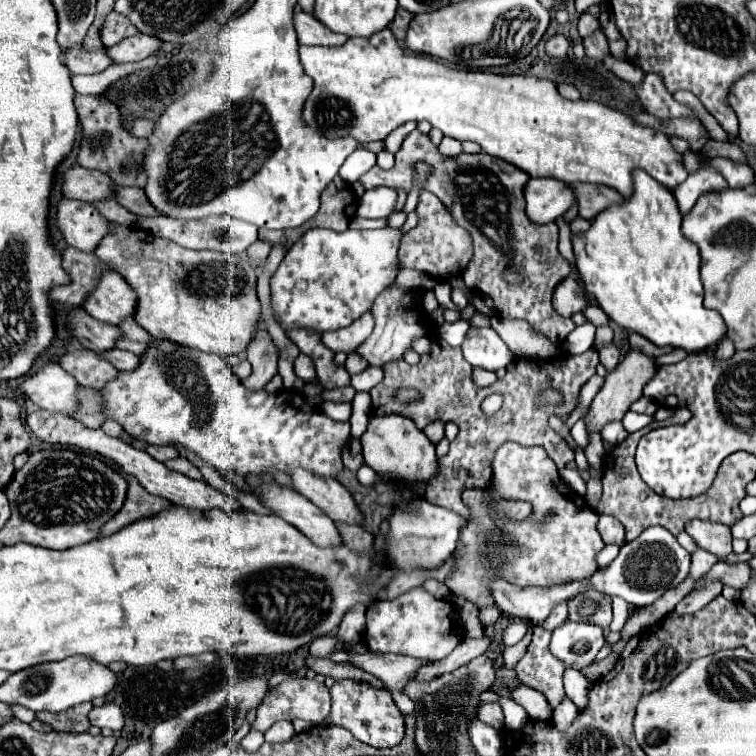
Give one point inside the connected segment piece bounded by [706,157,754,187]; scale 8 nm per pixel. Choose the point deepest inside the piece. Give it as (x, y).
(737, 175)

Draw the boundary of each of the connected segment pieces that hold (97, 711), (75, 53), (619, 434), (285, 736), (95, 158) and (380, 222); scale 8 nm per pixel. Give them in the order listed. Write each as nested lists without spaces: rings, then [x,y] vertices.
[[[106,703],[102,707],[94,707],[90,711],[90,723],[96,727],[108,727],[112,731],[118,731],[124,727],[124,713],[116,703]]]
[[[76,45],[70,51],[66,51],[66,67],[74,75],[78,75],[78,73],[100,73],[110,63],[112,63],[112,59],[108,59],[104,49],[86,53],[86,51],[82,51],[82,45]]]
[[[610,421],[604,425],[604,429],[600,431],[602,439],[610,439],[612,443],[620,443],[624,439],[624,429],[622,429],[622,423],[620,421]]]
[[[280,721],[280,723],[274,723],[266,733],[264,733],[264,739],[268,743],[278,743],[278,741],[288,741],[296,731],[292,729],[292,723],[290,721]]]
[[[76,95],[74,103],[82,119],[82,141],[76,155],[78,165],[106,173],[114,185],[144,187],[146,173],[142,169],[142,153],[146,149],[146,139],[136,139],[122,127],[118,107],[104,95]]]
[[[356,217],[350,221],[350,229],[380,229],[386,227],[386,219],[362,219]]]

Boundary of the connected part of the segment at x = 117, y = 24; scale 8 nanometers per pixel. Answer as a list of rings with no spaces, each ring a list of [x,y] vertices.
[[[112,11],[112,13],[106,17],[106,23],[102,25],[102,31],[100,31],[104,47],[112,47],[112,45],[116,45],[118,41],[122,41],[124,37],[130,37],[130,35],[134,35],[134,33],[138,33],[138,29],[136,29],[126,17],[122,17],[122,15],[116,13],[116,11]]]

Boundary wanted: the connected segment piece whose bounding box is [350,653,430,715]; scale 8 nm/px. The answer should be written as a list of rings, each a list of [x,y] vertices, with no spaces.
[[[364,653],[364,655],[352,655],[350,661],[356,667],[362,667],[364,671],[376,675],[386,689],[392,693],[392,699],[396,707],[406,715],[414,711],[414,703],[404,693],[404,683],[412,679],[412,673],[416,673],[420,667],[428,665],[428,659],[414,659],[406,655],[378,655],[378,653]]]

